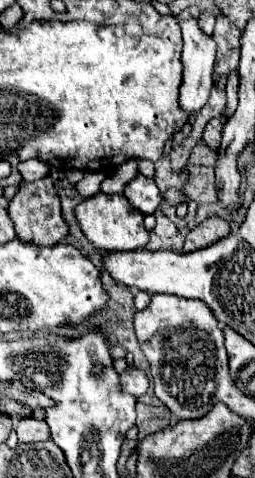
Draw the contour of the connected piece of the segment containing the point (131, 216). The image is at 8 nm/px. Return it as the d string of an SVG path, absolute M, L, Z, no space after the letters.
M95 194L75 208L75 216L87 240L101 250L141 250L149 242L149 232L143 226L143 214L137 212L123 194Z

